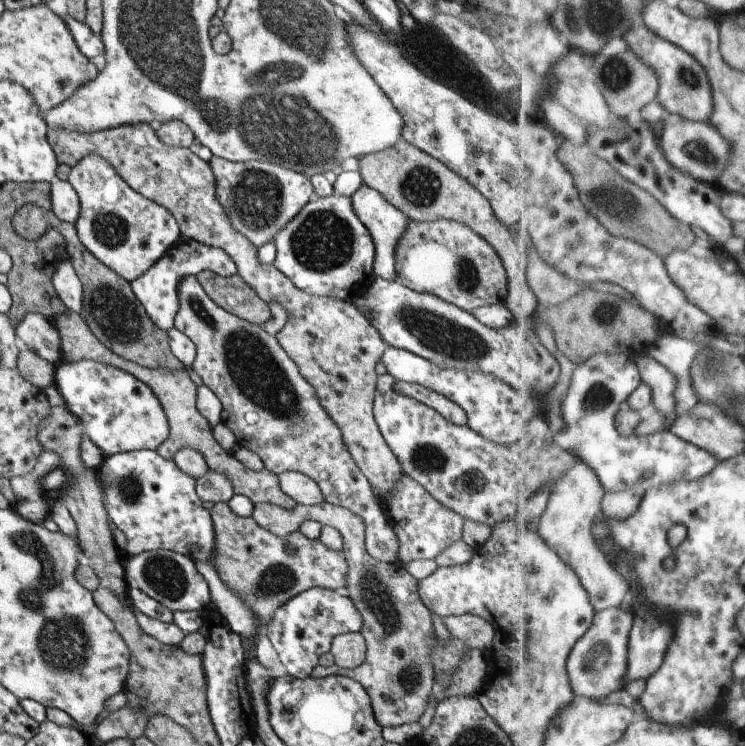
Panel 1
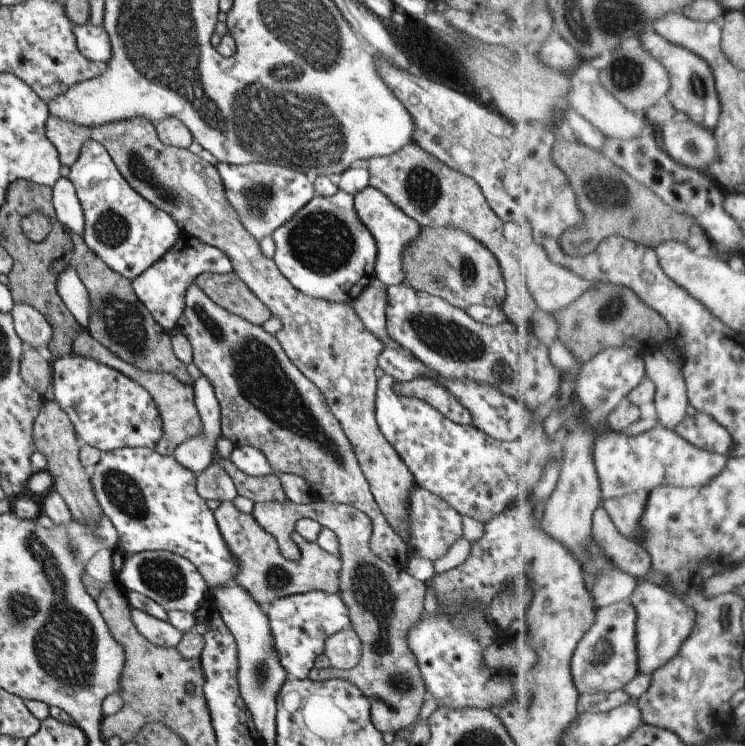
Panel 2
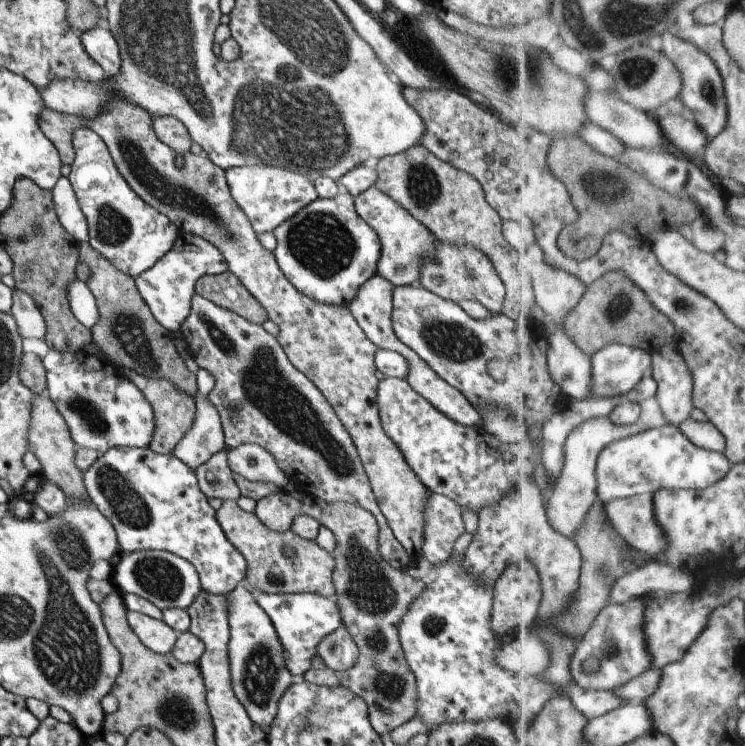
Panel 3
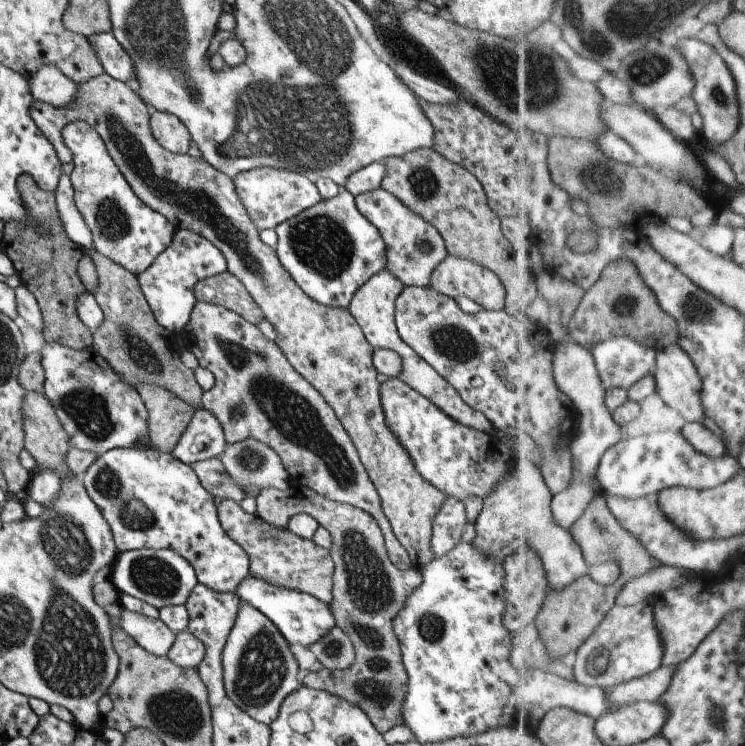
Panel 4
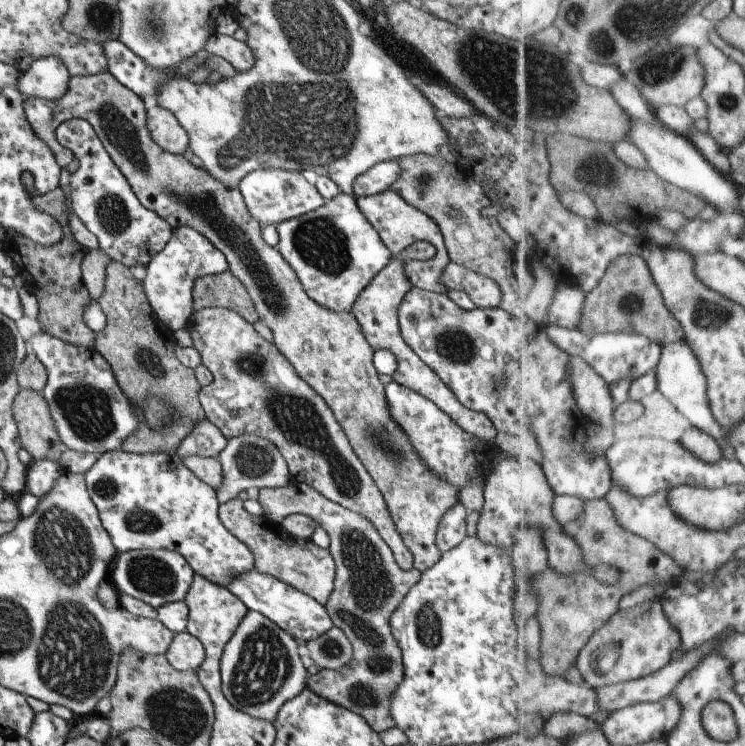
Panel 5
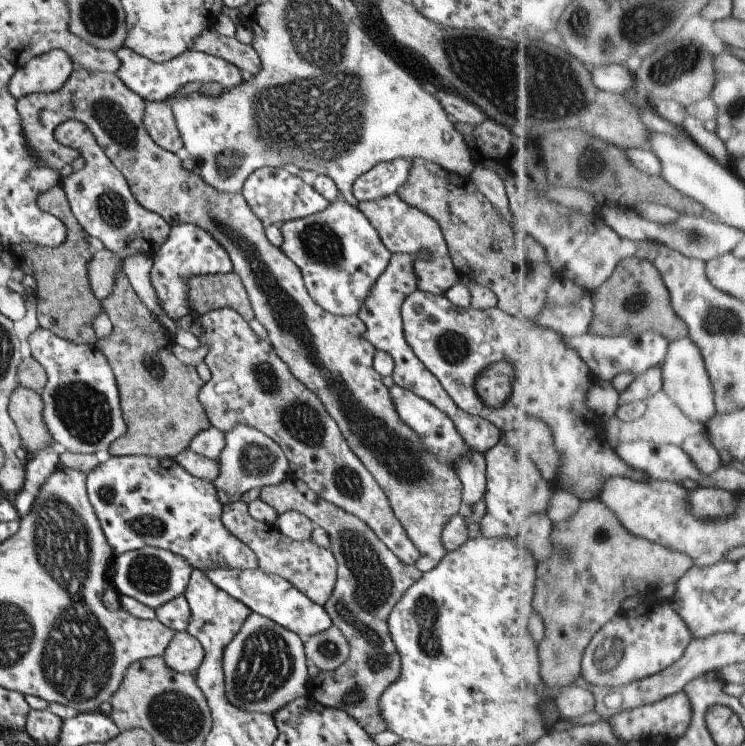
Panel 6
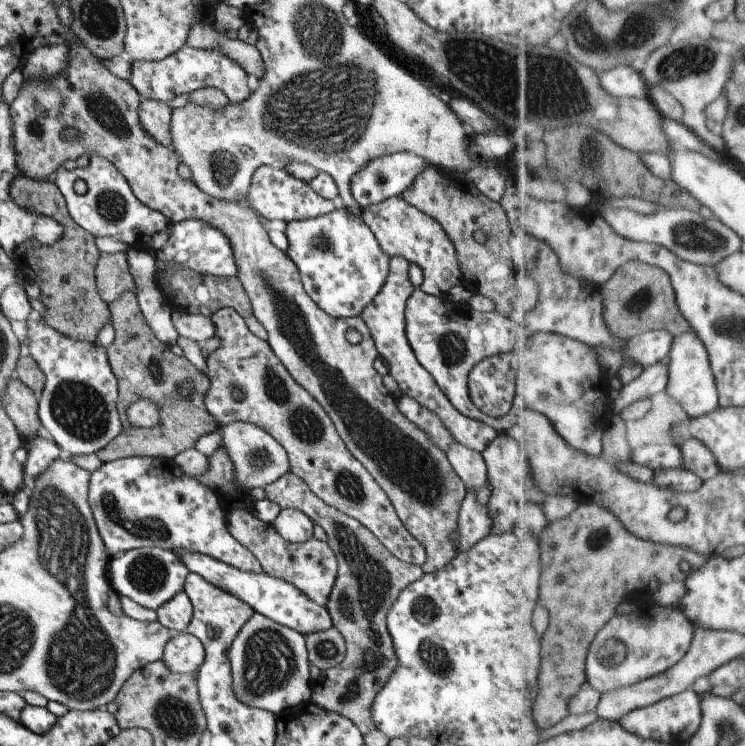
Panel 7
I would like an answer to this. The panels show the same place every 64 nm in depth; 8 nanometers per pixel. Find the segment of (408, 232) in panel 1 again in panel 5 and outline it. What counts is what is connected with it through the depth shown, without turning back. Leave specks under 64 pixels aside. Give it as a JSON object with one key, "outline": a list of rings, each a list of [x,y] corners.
{"outline":[[[449,261],[440,274],[445,294],[451,288],[467,294],[477,309],[500,307],[502,294],[497,283],[487,275],[468,269],[465,265]]]}

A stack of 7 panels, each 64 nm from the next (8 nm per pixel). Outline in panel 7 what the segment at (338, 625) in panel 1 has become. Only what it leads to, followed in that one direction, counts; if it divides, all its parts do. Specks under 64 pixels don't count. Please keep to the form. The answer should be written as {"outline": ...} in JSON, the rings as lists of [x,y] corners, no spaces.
{"outline":[[[185,553],[177,555],[187,567],[189,573],[201,575],[209,584],[216,586],[219,590],[232,594],[237,600],[250,606],[255,613],[262,614],[273,622],[286,626],[300,635],[310,635],[327,630],[332,626],[332,620],[325,607],[315,604],[309,600],[301,591],[298,591],[292,584],[277,577],[270,577],[263,571],[248,573],[210,556],[199,553]]]}

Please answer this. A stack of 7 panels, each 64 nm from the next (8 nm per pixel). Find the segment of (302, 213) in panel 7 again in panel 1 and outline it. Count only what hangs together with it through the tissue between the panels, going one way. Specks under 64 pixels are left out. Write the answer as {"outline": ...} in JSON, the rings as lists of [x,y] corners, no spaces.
{"outline":[[[211,155],[206,163],[209,165],[215,179],[215,198],[221,205],[223,212],[228,216],[228,221],[256,249],[265,242],[273,240],[277,232],[309,202],[309,199],[314,197],[311,181],[304,174],[279,166],[271,161],[259,158],[246,161],[230,161]]]}

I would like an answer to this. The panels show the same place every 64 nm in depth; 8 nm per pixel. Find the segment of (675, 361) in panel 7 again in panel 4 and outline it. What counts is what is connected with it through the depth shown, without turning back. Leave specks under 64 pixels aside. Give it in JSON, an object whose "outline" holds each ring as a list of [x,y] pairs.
{"outline":[[[675,343],[657,351],[656,370],[653,375],[656,378],[658,393],[671,408],[689,423],[703,420],[706,412],[702,406],[702,378],[692,358],[681,345]]]}

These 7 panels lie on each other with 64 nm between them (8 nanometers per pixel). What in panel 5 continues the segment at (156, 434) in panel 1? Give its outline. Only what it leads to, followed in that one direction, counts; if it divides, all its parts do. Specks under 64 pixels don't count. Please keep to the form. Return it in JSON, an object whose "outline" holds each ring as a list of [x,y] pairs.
{"outline":[[[45,332],[33,335],[27,343],[31,346],[31,352],[35,353],[46,370],[45,386],[40,393],[49,407],[49,414],[64,448],[91,454],[103,454],[105,451],[119,449],[121,443],[130,434],[133,434],[137,425],[140,424],[140,420],[136,408],[116,383],[107,361],[94,348],[76,347],[61,342]]]}

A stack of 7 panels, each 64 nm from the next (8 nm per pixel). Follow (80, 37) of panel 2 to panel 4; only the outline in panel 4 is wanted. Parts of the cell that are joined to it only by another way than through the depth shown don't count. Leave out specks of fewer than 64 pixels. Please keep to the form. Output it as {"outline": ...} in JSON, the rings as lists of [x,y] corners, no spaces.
{"outline":[[[100,32],[88,36],[90,49],[103,69],[113,80],[125,83],[129,88],[137,88],[133,67],[127,53],[119,46],[111,32]]]}

